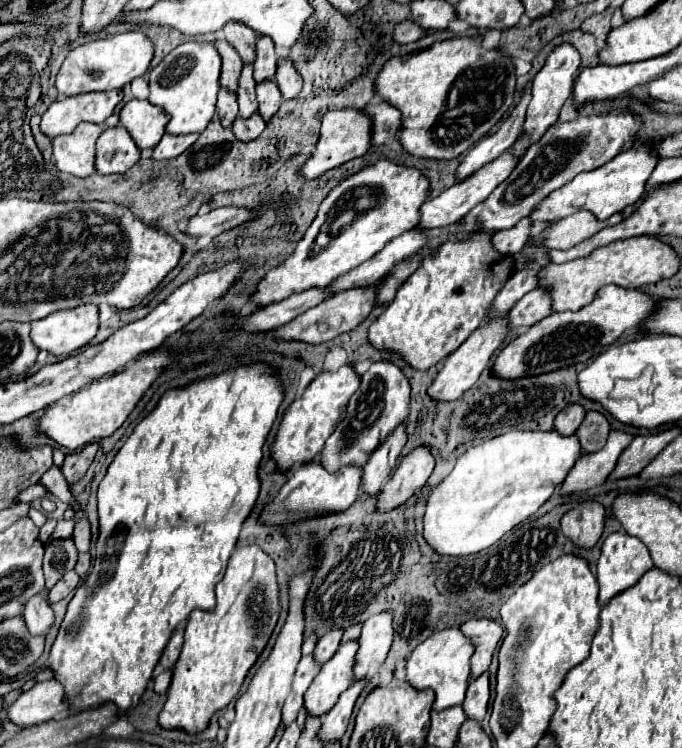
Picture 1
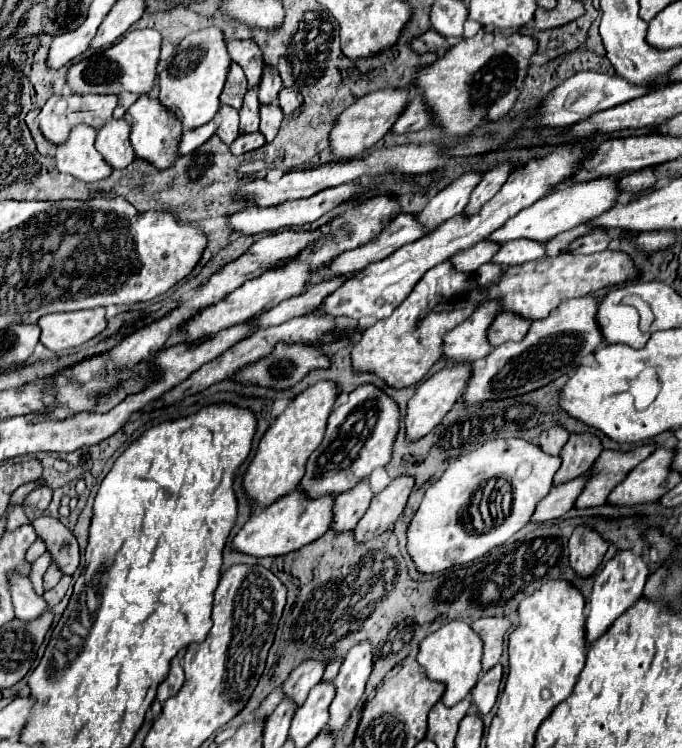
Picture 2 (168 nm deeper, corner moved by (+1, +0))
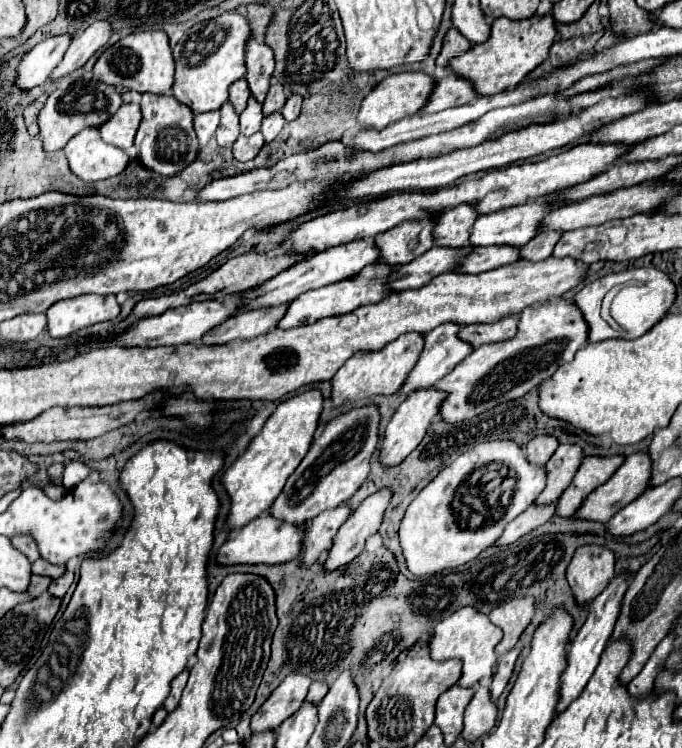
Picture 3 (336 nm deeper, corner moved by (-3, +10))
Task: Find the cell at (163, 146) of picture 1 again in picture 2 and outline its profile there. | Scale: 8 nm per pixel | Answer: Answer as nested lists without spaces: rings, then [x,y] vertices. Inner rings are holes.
[[[208,122],[202,128],[186,130],[178,142],[178,154],[190,154],[190,150],[196,150],[202,142],[206,142],[216,132],[216,122]]]

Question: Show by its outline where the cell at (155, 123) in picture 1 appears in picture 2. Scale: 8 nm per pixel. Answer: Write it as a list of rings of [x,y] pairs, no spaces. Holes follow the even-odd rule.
[[[142,94],[124,114],[124,120],[130,124],[130,142],[132,148],[136,152],[138,158],[146,158],[148,162],[152,162],[158,168],[166,168],[174,164],[174,158],[178,156],[176,146],[178,146],[178,138],[182,134],[182,124],[176,118],[174,112],[170,112],[168,108],[164,108],[160,104],[160,100],[154,100],[146,94]],[[170,116],[172,116],[172,126],[170,126]]]

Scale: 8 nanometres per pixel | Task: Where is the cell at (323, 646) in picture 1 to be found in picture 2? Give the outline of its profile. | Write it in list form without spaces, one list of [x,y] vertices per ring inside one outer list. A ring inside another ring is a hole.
[[[306,660],[298,668],[294,668],[284,682],[284,694],[292,698],[298,706],[306,700],[312,686],[316,686],[322,680],[324,674],[324,662],[322,660]]]

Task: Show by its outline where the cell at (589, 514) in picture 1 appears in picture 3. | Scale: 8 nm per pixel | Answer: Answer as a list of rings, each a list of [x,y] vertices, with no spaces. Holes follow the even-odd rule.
[[[582,546],[574,554],[566,576],[576,604],[590,604],[614,578],[614,554],[604,546]]]

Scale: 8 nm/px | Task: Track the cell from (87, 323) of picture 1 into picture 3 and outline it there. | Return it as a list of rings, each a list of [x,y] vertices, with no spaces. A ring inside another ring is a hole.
[[[82,294],[78,298],[62,300],[48,308],[48,334],[52,338],[66,338],[76,330],[90,328],[98,322],[114,320],[120,314],[116,296]]]

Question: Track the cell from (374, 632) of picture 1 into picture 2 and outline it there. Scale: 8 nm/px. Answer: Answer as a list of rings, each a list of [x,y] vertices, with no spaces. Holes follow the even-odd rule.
[[[370,640],[358,642],[348,650],[340,666],[340,672],[334,678],[336,698],[330,704],[330,722],[328,722],[330,730],[338,732],[344,726],[350,712],[356,708],[360,696],[364,694],[364,686],[372,674],[372,668],[374,668],[374,654]]]

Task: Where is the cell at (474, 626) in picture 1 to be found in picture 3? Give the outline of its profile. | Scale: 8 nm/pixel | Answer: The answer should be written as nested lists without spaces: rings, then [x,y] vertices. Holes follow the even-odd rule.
[[[532,596],[516,598],[508,604],[502,604],[502,606],[494,608],[488,616],[496,626],[500,626],[504,630],[504,638],[496,648],[498,656],[504,656],[506,652],[510,652],[514,648],[514,644],[520,640],[526,626],[532,622],[534,598]]]

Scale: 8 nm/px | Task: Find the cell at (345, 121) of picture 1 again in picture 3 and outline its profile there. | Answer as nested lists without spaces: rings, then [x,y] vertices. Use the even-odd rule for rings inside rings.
[[[404,72],[404,74],[392,74],[384,78],[362,102],[358,122],[366,126],[382,128],[382,124],[390,124],[394,120],[402,120],[406,116],[414,116],[420,108],[426,106],[436,80],[424,72]]]

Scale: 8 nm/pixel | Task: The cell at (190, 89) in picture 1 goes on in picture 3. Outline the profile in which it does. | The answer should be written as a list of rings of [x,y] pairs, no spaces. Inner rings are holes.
[[[224,12],[186,30],[186,34],[174,48],[176,82],[172,88],[172,96],[186,104],[194,114],[220,110],[220,106],[228,102],[230,84],[246,76],[244,52],[250,36],[250,24],[238,12]]]

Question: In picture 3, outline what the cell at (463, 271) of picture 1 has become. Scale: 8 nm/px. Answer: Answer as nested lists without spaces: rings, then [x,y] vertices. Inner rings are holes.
[[[408,332],[408,334],[402,334],[400,338],[396,338],[394,342],[386,344],[378,352],[354,354],[354,358],[346,360],[344,366],[332,378],[332,404],[342,406],[346,402],[356,402],[356,400],[378,396],[378,394],[390,396],[390,394],[398,392],[400,386],[404,384],[408,372],[418,362],[420,350],[422,350],[422,336],[416,332]]]

